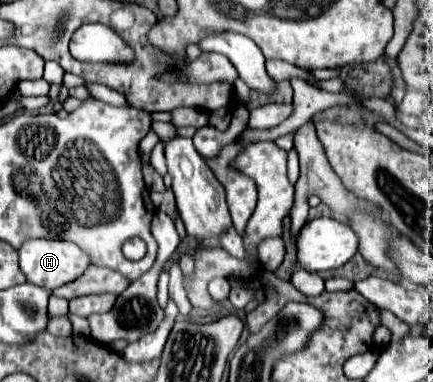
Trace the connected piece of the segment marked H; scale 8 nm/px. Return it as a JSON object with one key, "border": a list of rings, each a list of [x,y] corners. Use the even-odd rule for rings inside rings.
{"border":[[[26,239],[18,249],[18,257],[20,257],[20,269],[26,275],[26,279],[50,291],[68,281],[74,281],[74,277],[80,277],[86,265],[90,265],[90,259],[86,257],[86,253],[82,253],[82,249],[76,243],[68,243],[68,241]]]}

